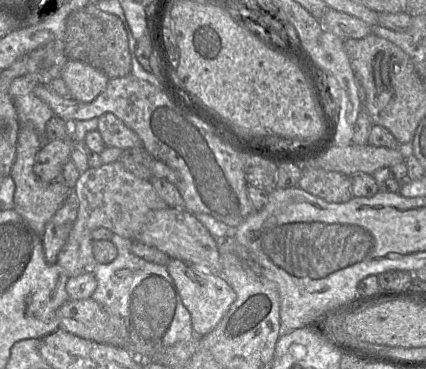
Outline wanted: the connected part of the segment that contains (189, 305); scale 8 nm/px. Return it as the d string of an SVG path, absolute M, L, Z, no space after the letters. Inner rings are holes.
M170 259L166 265L169 275L177 287L183 305L189 311L195 335L209 334L223 319L236 299L236 294L223 276L212 275L192 264Z

